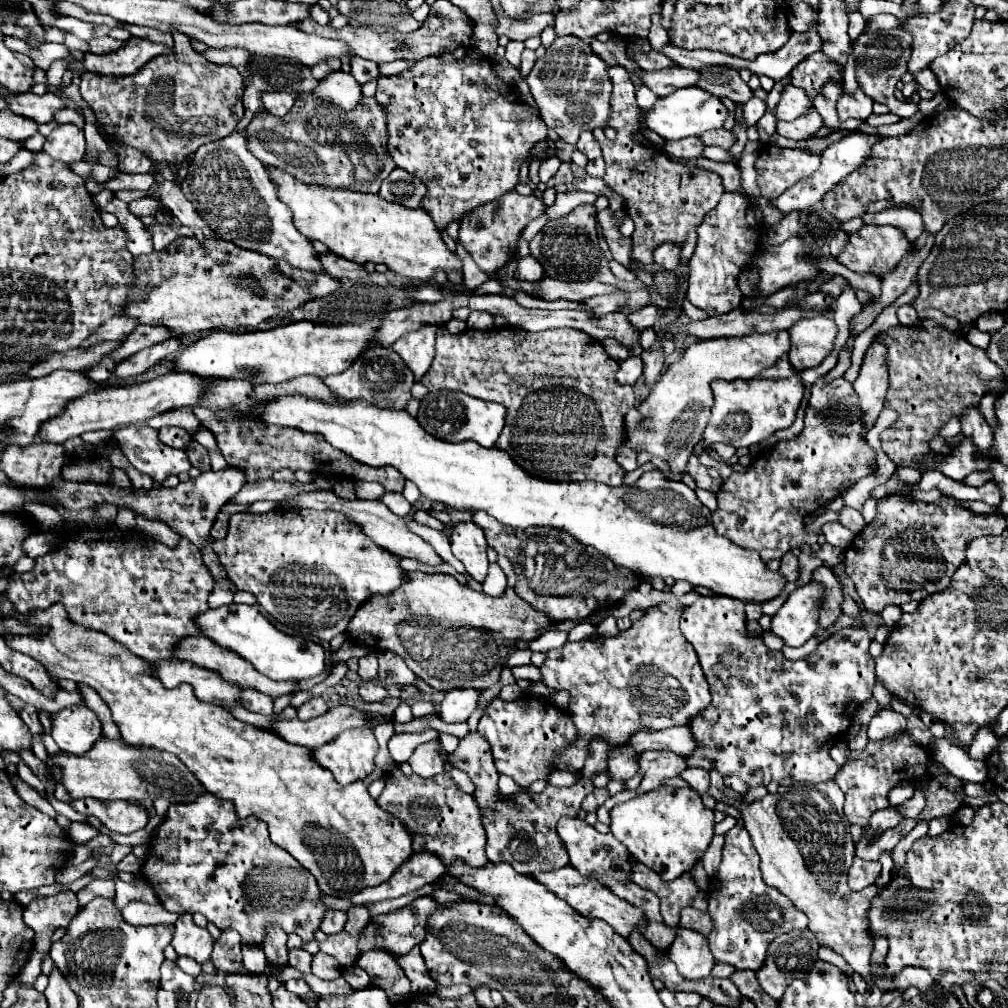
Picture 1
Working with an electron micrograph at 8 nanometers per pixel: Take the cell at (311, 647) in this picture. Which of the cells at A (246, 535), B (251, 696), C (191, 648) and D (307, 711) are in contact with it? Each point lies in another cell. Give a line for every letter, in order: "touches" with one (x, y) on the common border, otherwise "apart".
A: touches (263, 612)
B: apart
C: touches (246, 660)
D: apart

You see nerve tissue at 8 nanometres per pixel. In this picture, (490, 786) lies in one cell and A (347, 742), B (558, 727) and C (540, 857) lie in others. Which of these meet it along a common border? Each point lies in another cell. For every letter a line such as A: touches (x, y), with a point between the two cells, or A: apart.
A: apart
B: touches (490, 750)
C: touches (494, 805)

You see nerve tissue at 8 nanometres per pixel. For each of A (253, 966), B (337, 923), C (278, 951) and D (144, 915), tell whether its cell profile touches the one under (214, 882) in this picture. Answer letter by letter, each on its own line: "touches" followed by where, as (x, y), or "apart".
A: touches (251, 944)
B: touches (322, 919)
C: touches (269, 926)
D: touches (167, 909)

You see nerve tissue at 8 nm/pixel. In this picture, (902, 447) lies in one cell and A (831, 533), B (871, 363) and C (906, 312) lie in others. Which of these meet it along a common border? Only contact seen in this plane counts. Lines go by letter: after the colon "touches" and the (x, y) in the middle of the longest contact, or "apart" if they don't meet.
A: apart
B: touches (886, 365)
C: touches (910, 325)

